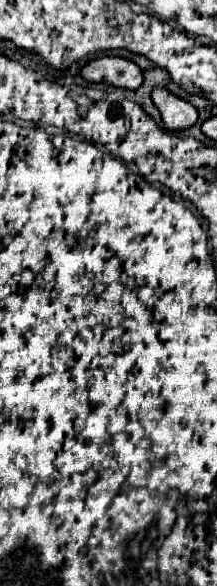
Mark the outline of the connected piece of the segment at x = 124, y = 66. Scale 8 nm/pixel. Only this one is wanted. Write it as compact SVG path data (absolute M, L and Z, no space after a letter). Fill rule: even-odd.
M101 56L81 68L81 76L89 82L105 82L117 88L137 90L143 84L143 74L137 64L119 56Z

